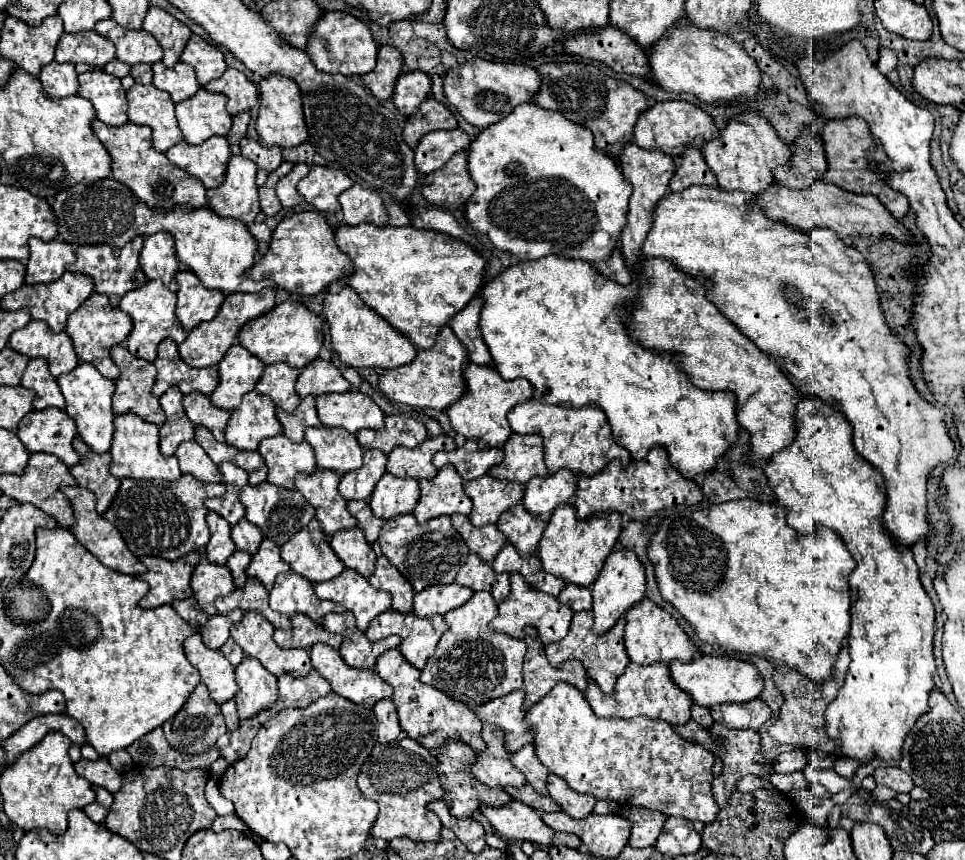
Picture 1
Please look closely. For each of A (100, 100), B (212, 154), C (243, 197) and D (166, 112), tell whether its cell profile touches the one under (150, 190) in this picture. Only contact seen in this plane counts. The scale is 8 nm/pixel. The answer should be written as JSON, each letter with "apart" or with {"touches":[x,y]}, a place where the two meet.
{"A":{"touches":[110,124]},"B":{"touches":[185,171]},"C":{"touches":[206,197]},"D":{"touches":[151,135]}}

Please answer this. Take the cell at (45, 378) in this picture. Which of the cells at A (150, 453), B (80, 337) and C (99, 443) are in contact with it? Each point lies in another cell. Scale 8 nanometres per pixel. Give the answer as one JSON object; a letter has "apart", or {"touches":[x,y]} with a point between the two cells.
{"A":"apart","B":"apart","C":{"touches":[61,393]}}

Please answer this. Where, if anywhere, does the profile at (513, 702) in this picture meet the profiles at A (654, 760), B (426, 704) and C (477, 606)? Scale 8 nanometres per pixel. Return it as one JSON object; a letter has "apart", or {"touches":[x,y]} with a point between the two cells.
{"A":{"touches":[528,727]},"B":{"touches":[476,715]},"C":{"touches":[496,697]}}

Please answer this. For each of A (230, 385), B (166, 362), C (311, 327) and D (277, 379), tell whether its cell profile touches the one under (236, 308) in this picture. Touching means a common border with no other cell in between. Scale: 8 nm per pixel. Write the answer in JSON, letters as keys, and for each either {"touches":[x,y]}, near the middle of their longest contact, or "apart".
{"A":{"touches":[226,352]},"B":{"touches":[189,364]},"C":{"touches":[250,319]},"D":"apart"}

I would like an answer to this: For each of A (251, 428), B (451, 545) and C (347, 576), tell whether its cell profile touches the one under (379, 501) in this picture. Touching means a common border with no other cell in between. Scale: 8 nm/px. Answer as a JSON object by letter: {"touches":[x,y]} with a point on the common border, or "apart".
{"A":"apart","B":{"touches":[398,514]},"C":"apart"}

